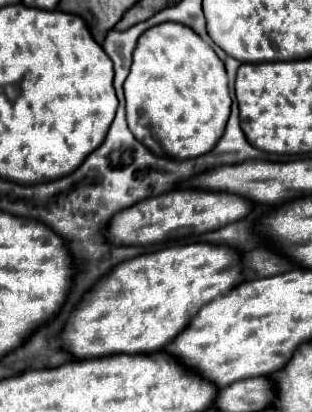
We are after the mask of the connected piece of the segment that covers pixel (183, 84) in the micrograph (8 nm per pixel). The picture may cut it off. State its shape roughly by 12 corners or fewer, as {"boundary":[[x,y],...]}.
{"boundary":[[187,25],[147,29],[123,87],[155,155],[205,155],[225,65]]}

